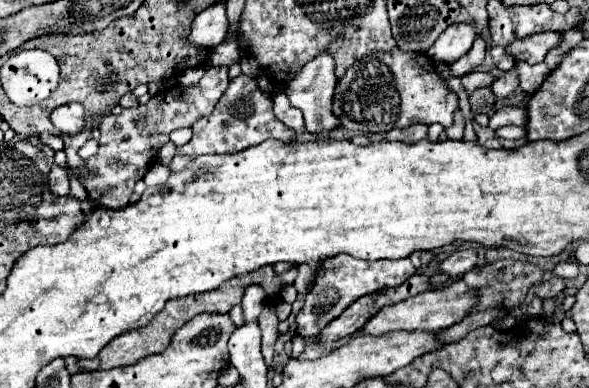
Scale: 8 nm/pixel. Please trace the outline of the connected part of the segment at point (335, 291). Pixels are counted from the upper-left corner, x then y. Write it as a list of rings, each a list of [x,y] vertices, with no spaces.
[[[340,254],[340,256],[328,258],[318,268],[318,272],[316,272],[316,280],[314,280],[312,290],[306,294],[304,308],[296,314],[296,324],[298,324],[296,332],[298,332],[298,336],[302,336],[302,338],[316,338],[330,320],[334,320],[344,308],[348,308],[360,296],[378,292],[382,288],[400,286],[414,272],[416,272],[416,268],[412,266],[410,258],[400,258],[400,260],[374,260],[374,262],[356,260],[354,256],[348,256],[348,254]]]

